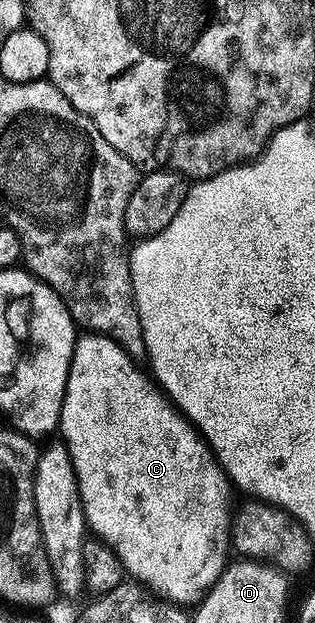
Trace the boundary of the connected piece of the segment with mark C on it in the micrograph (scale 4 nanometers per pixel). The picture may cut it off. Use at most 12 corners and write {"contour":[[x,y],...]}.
{"contour":[[110,336],[59,435],[88,530],[171,603],[231,551],[231,487]]}

